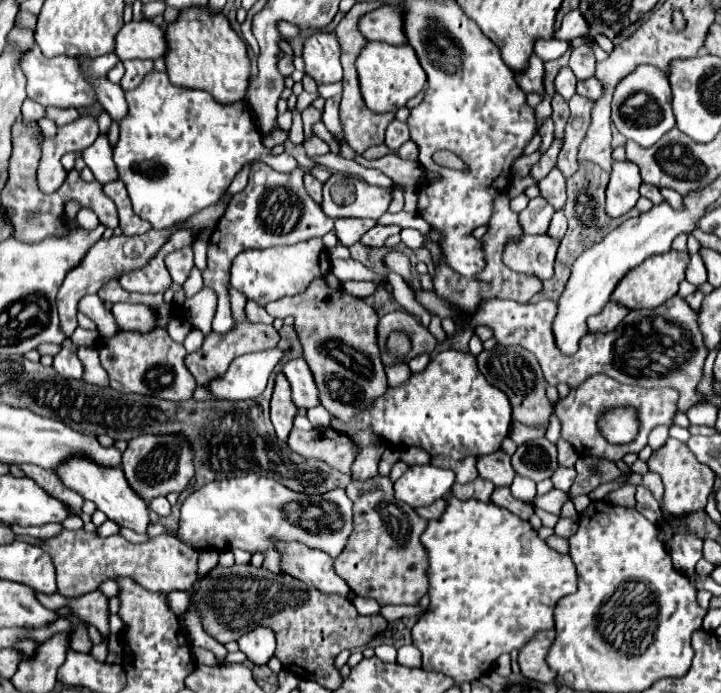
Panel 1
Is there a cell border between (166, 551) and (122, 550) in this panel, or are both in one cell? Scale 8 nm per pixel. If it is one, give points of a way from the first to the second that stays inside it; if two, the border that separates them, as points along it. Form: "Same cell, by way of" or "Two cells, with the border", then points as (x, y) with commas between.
Same cell, by way of (148, 547)

